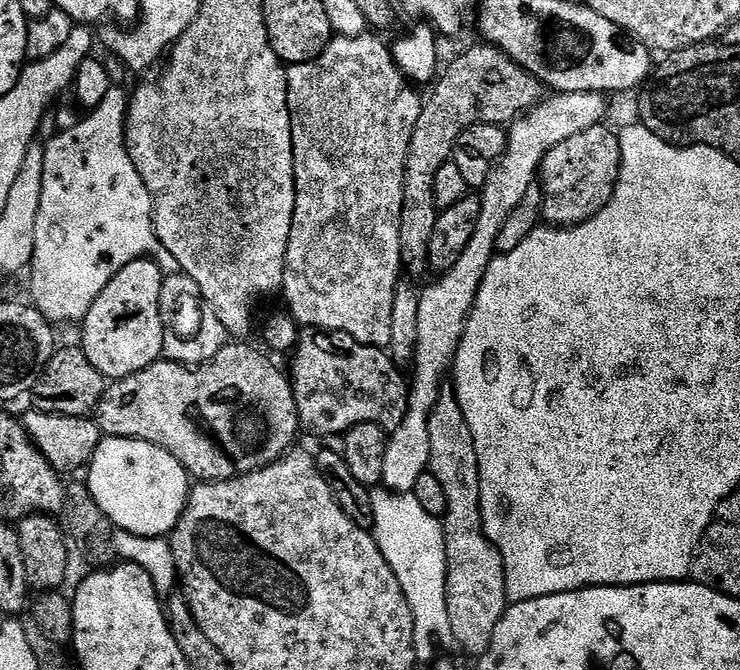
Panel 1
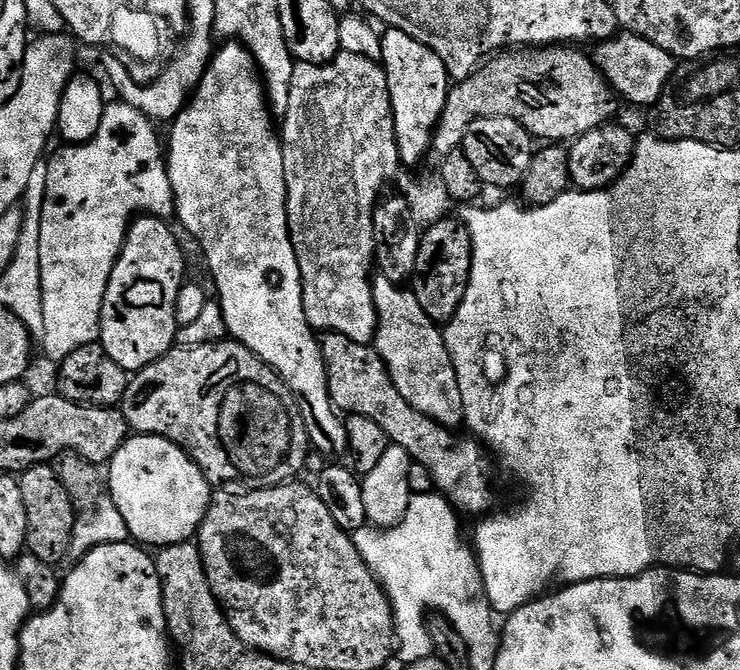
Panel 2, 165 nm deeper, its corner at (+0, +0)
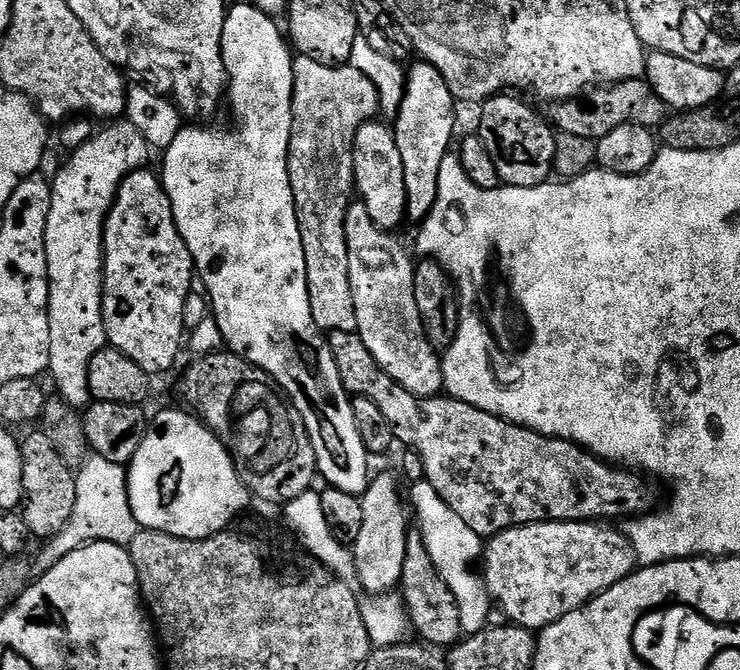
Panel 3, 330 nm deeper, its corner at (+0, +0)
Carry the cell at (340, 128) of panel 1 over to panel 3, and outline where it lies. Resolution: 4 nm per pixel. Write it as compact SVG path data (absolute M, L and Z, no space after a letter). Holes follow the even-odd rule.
M297 55L293 59L294 98L292 99L292 133L288 147L288 173L294 194L294 206L298 226L302 234L302 246L306 250L306 278L310 294L310 310L320 331L356 332L354 298L350 290L350 258L346 246L346 214L354 202L356 179L354 178L354 138L362 125L377 119L380 112L380 95L366 78L366 74L351 66L319 64L314 58Z

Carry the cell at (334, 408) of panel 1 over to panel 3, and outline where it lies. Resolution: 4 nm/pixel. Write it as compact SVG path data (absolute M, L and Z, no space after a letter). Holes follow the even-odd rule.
M330 332L327 333L327 338L330 350L334 354L334 362L338 366L338 374L342 378L342 386L352 396L370 398L370 402L374 402L382 409L382 415L390 422L390 430L394 430L397 441L401 445L404 443L403 447L405 449L416 452L418 458L422 458L424 480L441 495L443 502L446 502L446 506L450 506L450 510L454 510L454 514L458 514L458 518L462 518L462 522L466 522L466 526L470 526L470 530L474 530L474 534L478 534L481 538L491 538L500 532L505 532L511 528L521 528L527 524L545 524L548 520L616 522L612 520L618 519L619 516L635 518L649 511L648 488L640 481L643 479L635 471L601 460L600 457L595 456L593 452L589 452L587 448L580 447L573 440L565 440L558 436L544 436L542 433L534 431L533 428L523 428L521 424L511 424L509 420L501 420L499 416L490 414L486 410L478 410L474 406L456 400L447 394L439 396L415 396L410 394L402 386L398 386L398 382L394 382L394 378L390 378L390 374L386 374L386 370L382 370L382 366L378 366L378 362L374 362L374 354L370 354L370 350L366 350L366 342L362 342L359 334L356 332Z

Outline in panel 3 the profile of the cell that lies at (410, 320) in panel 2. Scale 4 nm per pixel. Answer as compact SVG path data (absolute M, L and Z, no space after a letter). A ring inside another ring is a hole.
M353 202L350 205L346 214L346 246L348 247L348 257L350 258L350 290L354 298L356 332L362 338L362 342L366 342L366 350L370 350L370 354L374 354L374 362L378 362L378 366L382 366L382 370L386 370L386 374L390 374L390 378L394 378L394 382L398 382L398 386L402 386L406 391L415 396L439 396L444 392L444 365L441 353L436 351L424 335L423 320L419 316L418 304L415 302L414 260L408 257L407 250L392 236L395 235L391 231L378 227L374 222L374 218L370 218L370 214L366 214L366 206L364 204Z

